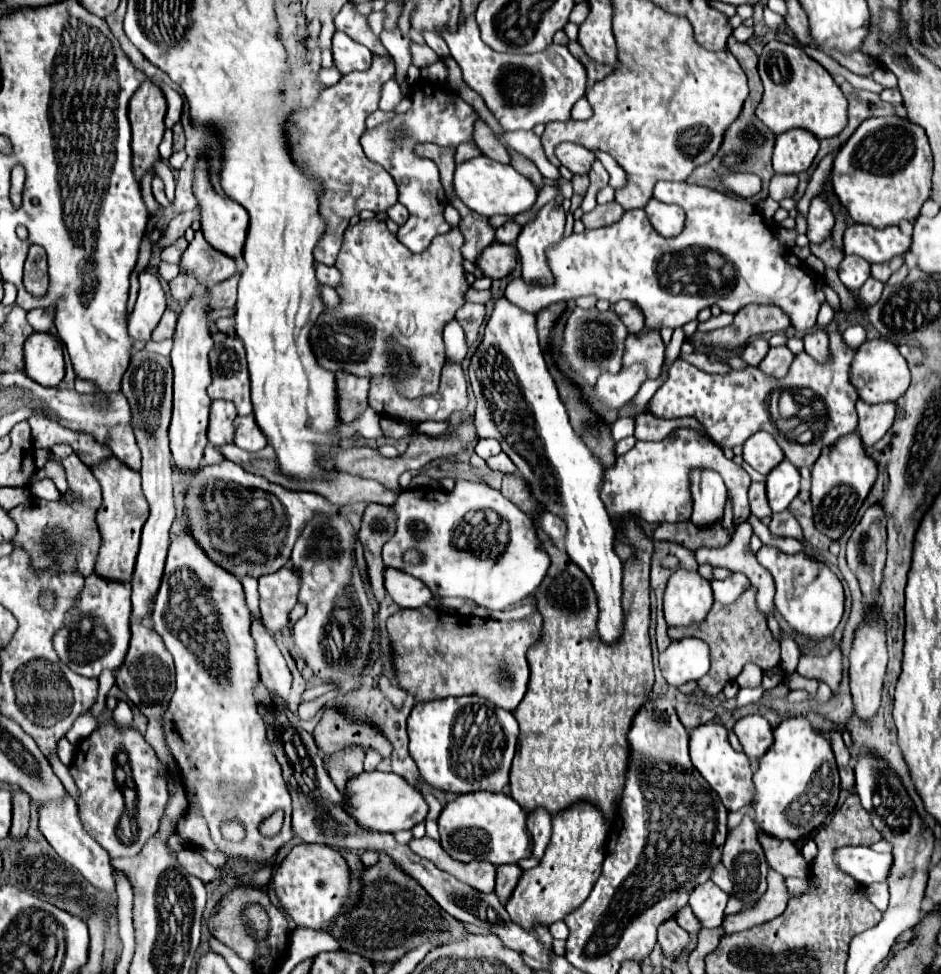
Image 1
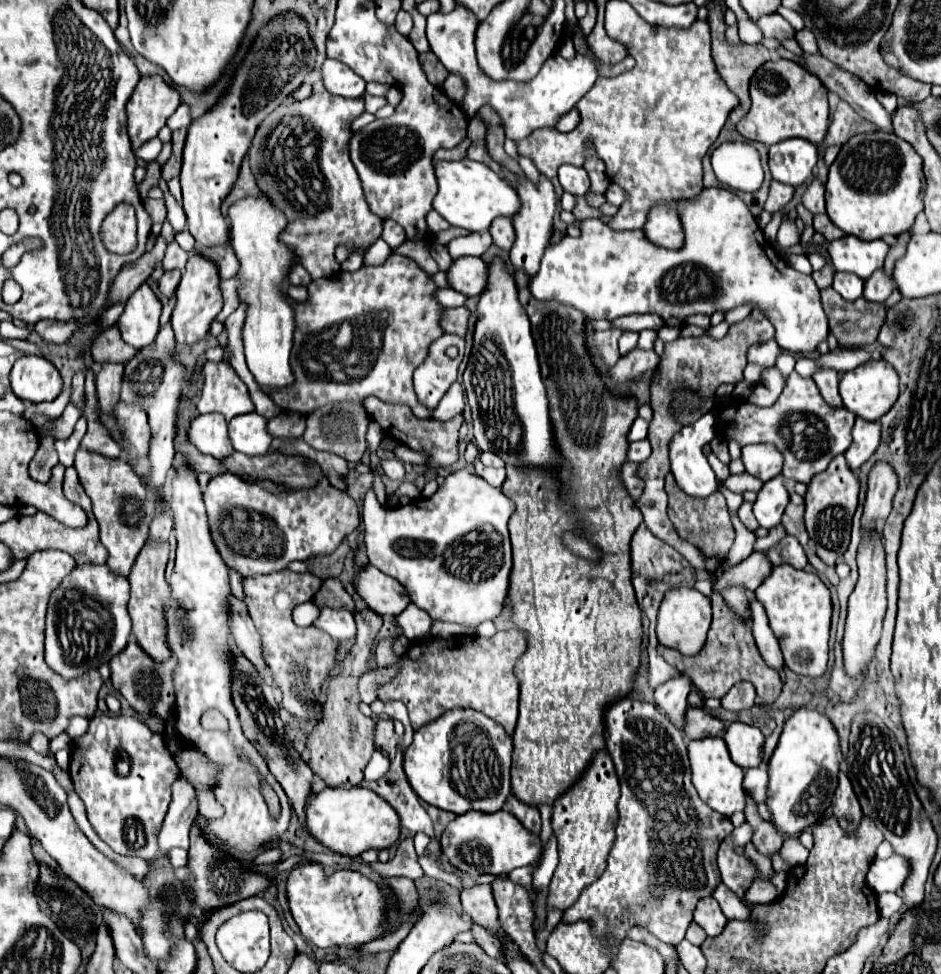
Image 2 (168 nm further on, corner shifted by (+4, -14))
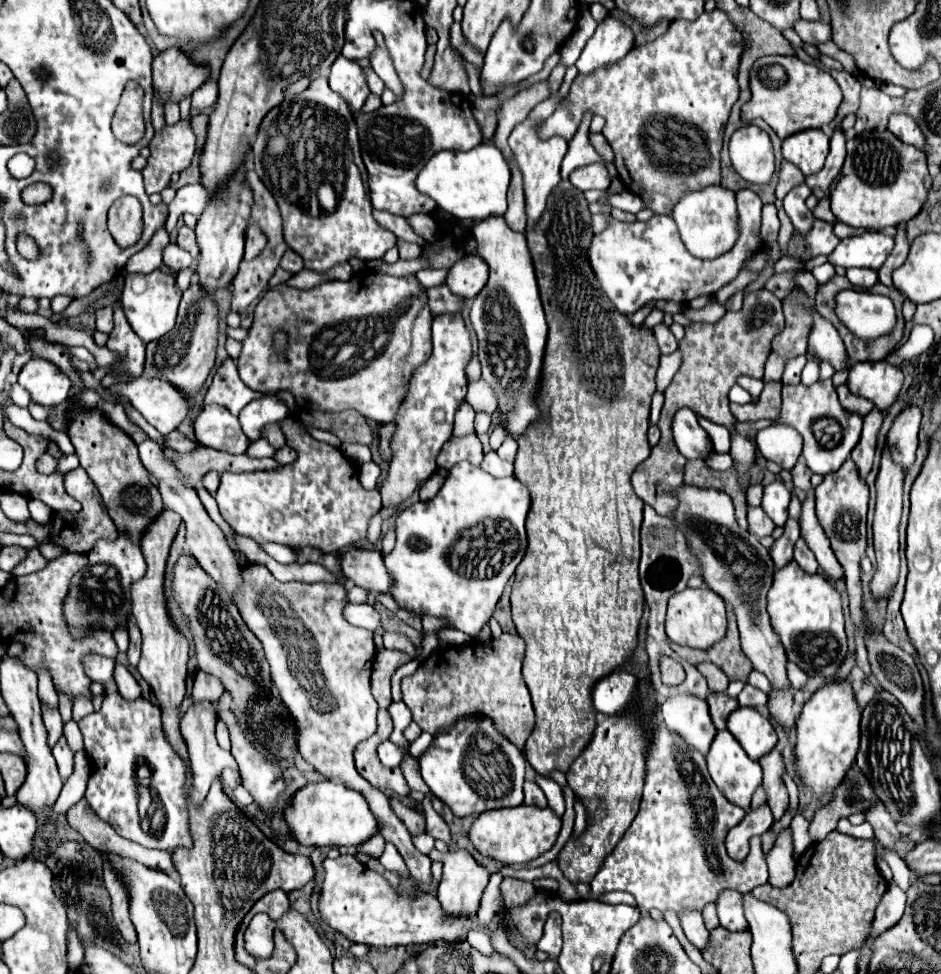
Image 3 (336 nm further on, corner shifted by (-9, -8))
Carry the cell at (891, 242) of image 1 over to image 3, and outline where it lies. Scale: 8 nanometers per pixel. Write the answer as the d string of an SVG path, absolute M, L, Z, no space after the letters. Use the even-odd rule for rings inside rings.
M866 231L858 237L842 239L840 245L830 253L828 263L840 265L844 269L850 267L868 267L880 269L880 265L888 259L894 247L894 239L880 231Z

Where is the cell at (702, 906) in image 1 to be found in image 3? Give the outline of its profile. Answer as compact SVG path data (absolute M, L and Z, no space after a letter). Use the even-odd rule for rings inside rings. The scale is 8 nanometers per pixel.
M724 891L718 895L716 905L718 905L718 917L722 927L726 927L728 931L748 929L748 921L744 917L744 907L742 907L742 893Z

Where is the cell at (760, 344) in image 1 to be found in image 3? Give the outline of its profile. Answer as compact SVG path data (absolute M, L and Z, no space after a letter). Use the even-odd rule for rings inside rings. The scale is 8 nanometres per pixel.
M788 297L782 301L782 305L784 305L786 329L772 341L771 352L764 369L765 381L781 381L788 359L804 355L808 345L808 325L812 325L812 317L808 317L808 309L800 309L800 305L792 305Z

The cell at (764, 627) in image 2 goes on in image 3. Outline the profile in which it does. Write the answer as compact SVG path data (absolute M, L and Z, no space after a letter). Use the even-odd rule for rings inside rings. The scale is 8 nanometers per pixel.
M788 663L788 677L790 677L790 683L794 689L804 689L804 685L808 681L808 675L794 663Z

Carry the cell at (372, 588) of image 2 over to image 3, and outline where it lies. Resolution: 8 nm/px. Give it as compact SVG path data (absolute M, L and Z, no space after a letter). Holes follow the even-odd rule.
M352 549L340 555L340 569L348 583L354 583L370 593L390 593L392 579L384 567L382 555L368 549Z

